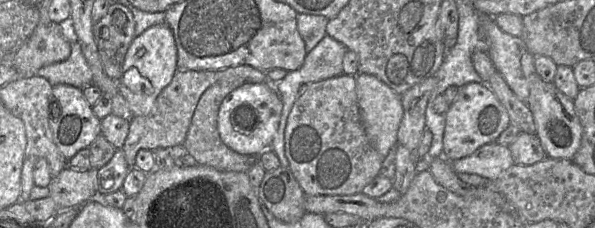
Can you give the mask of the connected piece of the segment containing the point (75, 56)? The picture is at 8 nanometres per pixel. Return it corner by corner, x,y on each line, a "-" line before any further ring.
72,41
69,57
61,62
40,68
37,75
44,77
52,86
68,84
83,89
93,82
92,71
78,41

